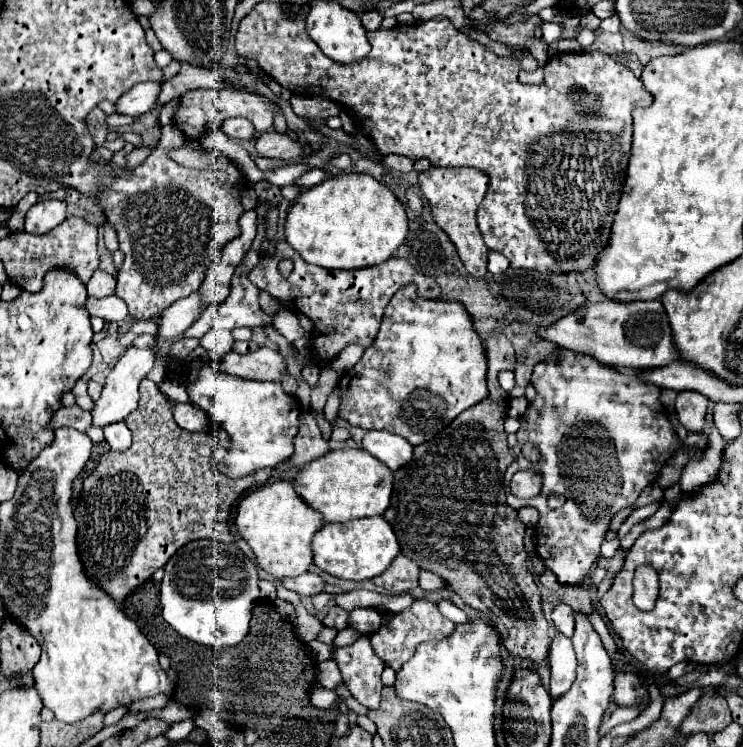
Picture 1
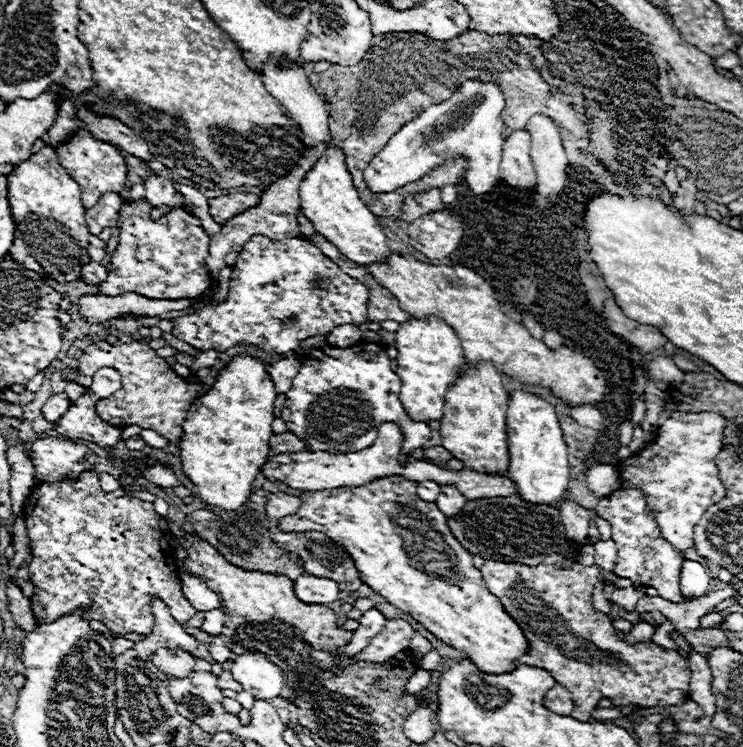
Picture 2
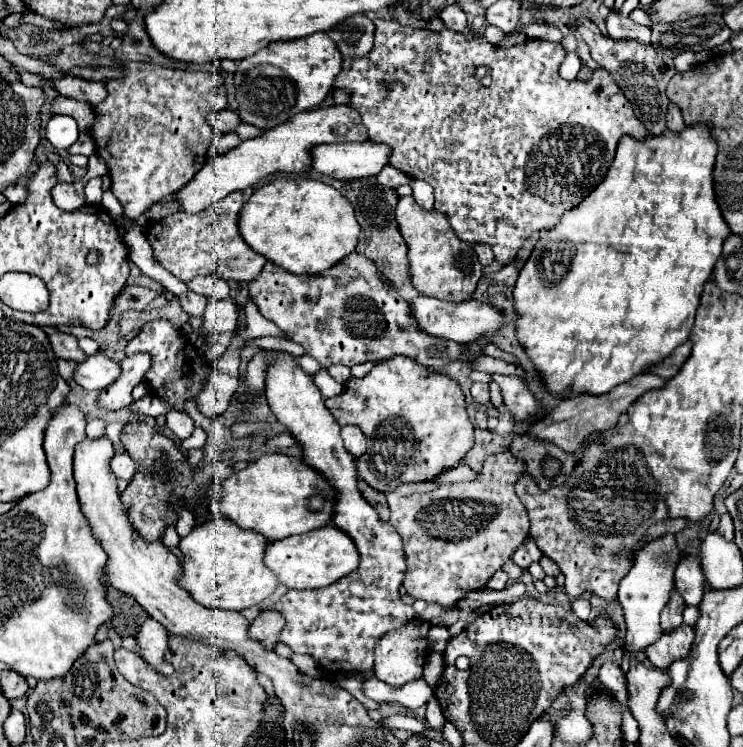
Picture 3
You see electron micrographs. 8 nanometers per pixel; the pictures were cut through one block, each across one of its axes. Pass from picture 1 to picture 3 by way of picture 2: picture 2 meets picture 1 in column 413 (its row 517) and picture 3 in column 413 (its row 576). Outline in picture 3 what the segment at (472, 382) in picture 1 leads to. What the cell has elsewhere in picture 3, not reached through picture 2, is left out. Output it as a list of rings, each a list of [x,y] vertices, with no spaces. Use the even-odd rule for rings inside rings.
[[[394,356],[392,360],[374,366],[364,378],[348,378],[344,392],[326,400],[326,408],[340,426],[354,424],[368,438],[368,448],[364,456],[358,458],[358,476],[370,488],[382,494],[394,492],[394,488],[406,482],[428,482],[438,474],[456,468],[474,446],[474,428],[468,420],[460,386],[448,376],[436,374],[434,370],[428,370],[406,356]]]

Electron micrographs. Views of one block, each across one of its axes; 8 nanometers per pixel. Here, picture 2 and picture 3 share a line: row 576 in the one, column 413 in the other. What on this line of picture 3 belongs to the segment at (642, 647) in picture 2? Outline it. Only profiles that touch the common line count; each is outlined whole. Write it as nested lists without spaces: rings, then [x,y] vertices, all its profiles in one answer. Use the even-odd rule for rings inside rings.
[[[506,450],[488,456],[476,480],[412,482],[412,484],[400,484],[394,492],[386,494],[392,512],[390,524],[402,536],[406,564],[408,564],[402,586],[414,600],[424,600],[428,604],[436,602],[442,606],[456,606],[466,592],[486,588],[492,574],[500,570],[506,560],[510,560],[510,556],[518,550],[518,546],[524,542],[530,530],[528,512],[514,492],[516,480],[524,474],[526,474],[524,462],[516,458],[510,450]]]

